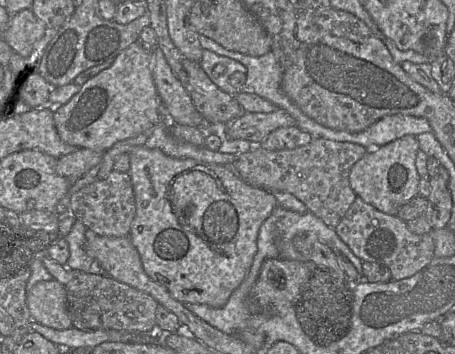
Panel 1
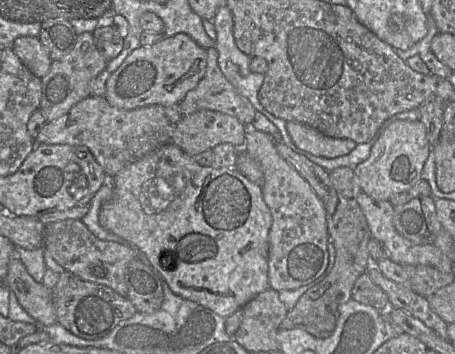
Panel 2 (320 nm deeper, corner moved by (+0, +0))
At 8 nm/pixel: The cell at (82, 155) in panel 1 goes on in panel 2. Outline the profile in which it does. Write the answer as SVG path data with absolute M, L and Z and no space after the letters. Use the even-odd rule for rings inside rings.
M173 142L167 143L128 165L113 179L113 193L99 214L99 224L105 230L119 236L130 246L137 248L147 256L152 268L178 296L195 302L217 315L227 318L241 311L257 294L270 287L268 277L269 230L272 225L270 210L262 198L262 188L244 177L236 168L214 168L199 165L194 157L186 154Z

